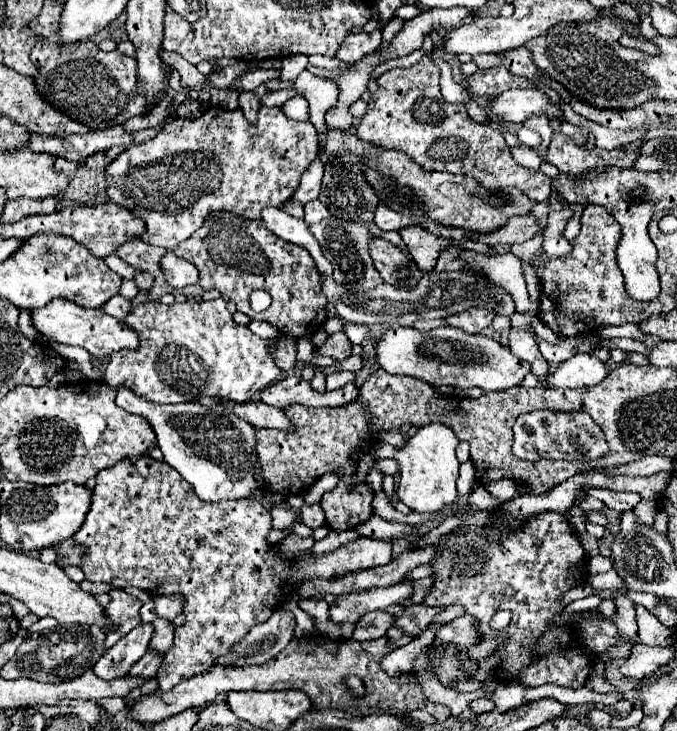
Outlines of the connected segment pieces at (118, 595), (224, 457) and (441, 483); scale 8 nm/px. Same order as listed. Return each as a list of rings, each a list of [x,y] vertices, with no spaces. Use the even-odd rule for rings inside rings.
[[[112,588],[110,604],[104,610],[104,616],[110,620],[108,634],[106,634],[106,648],[114,646],[122,636],[126,636],[132,628],[140,624],[140,606],[142,602],[120,588]]]
[[[118,386],[116,404],[130,414],[146,418],[158,438],[158,448],[164,454],[164,460],[182,474],[186,482],[192,484],[194,492],[206,502],[220,500],[238,500],[252,496],[258,488],[256,472],[258,460],[254,450],[254,428],[236,418],[224,406],[200,406],[200,404],[156,404],[136,396],[126,386]]]
[[[428,424],[422,426],[406,444],[404,450],[396,452],[390,444],[378,442],[369,453],[376,459],[396,458],[400,462],[400,482],[396,488],[396,496],[414,512],[438,512],[444,506],[452,504],[458,496],[456,492],[456,478],[458,478],[458,458],[454,448],[458,438],[448,426],[442,424]]]

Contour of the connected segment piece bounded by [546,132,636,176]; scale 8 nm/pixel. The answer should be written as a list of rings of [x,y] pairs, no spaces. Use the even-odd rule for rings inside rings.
[[[554,132],[550,148],[546,152],[546,160],[552,162],[560,172],[566,174],[584,174],[590,168],[606,168],[606,166],[618,166],[618,168],[630,168],[634,164],[636,152],[624,152],[620,148],[606,152],[600,148],[588,150],[584,146],[574,144],[566,134]]]

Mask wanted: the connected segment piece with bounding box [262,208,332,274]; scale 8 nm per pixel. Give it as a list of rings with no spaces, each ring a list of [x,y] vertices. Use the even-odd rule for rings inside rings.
[[[266,208],[266,210],[262,210],[262,222],[266,224],[266,228],[270,232],[280,236],[282,240],[306,248],[312,254],[312,258],[316,260],[316,266],[320,272],[332,274],[330,262],[322,256],[322,248],[320,248],[318,240],[312,236],[308,224],[302,218],[296,218],[288,212],[284,212],[282,208]]]

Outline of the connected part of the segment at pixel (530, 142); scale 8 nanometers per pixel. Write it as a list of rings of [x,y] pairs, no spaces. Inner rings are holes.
[[[520,128],[518,130],[518,140],[524,144],[524,146],[528,146],[528,148],[536,148],[540,142],[542,142],[542,138],[540,138],[540,134],[538,132],[534,132],[534,130],[530,130],[530,128]]]

